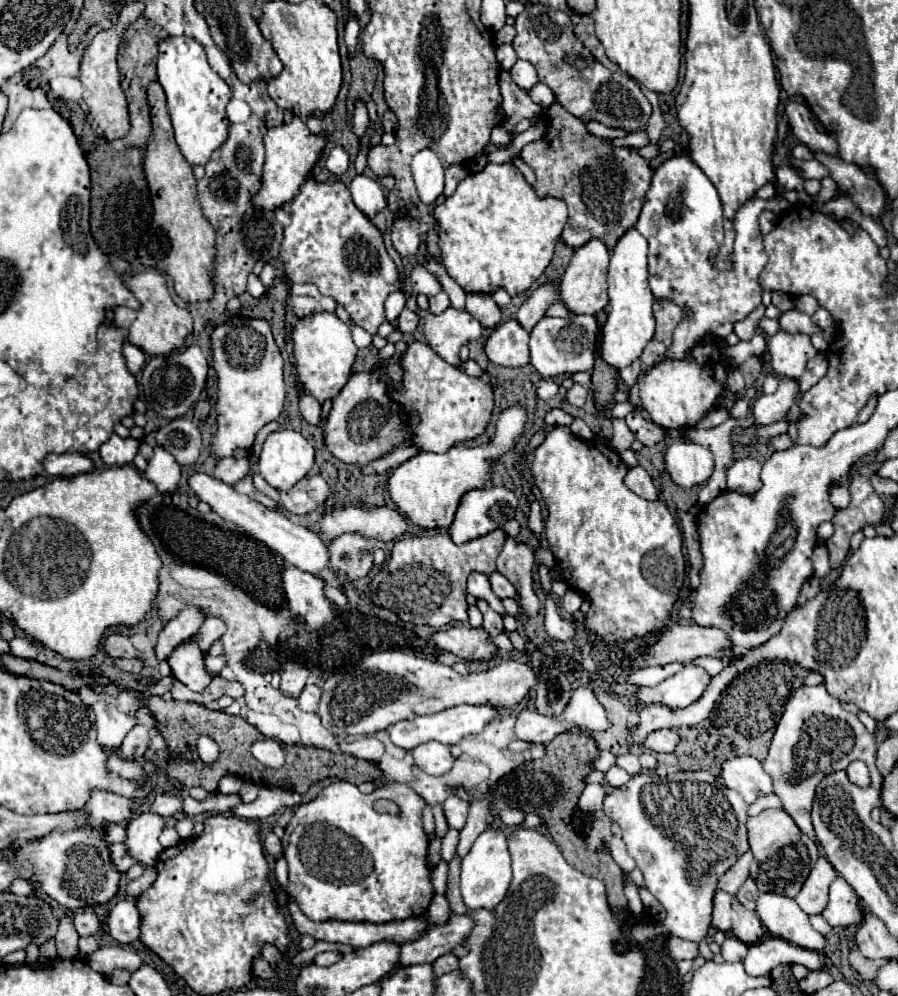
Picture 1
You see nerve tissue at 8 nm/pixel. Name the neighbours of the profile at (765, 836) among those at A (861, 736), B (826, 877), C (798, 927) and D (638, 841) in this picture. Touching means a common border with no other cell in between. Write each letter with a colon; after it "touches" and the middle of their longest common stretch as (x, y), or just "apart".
A: touches (797, 825)
B: touches (807, 876)
C: touches (778, 893)
D: touches (747, 833)

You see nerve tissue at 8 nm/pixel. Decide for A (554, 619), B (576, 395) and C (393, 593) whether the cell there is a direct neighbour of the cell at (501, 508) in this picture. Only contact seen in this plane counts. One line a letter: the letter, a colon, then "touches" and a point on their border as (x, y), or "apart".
A: apart
B: apart
C: touches (471, 539)

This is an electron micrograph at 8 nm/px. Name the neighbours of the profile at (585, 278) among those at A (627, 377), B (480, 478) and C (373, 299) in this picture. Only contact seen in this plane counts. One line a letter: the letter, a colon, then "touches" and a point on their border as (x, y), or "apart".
A: apart
B: apart
C: apart

